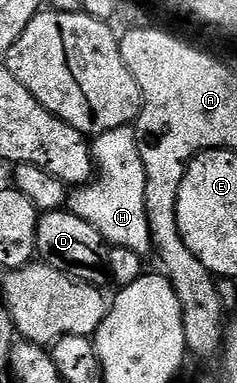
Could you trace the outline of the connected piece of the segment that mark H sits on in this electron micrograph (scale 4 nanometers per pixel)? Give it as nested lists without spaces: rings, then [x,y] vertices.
[[[122,125],[98,134],[94,140],[91,156],[95,158],[97,176],[70,194],[70,212],[93,226],[108,246],[127,247],[129,251],[142,255],[150,254],[153,246],[145,207],[145,163],[141,163],[137,151],[134,128]]]

